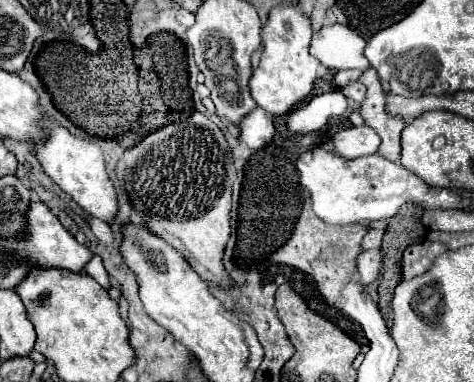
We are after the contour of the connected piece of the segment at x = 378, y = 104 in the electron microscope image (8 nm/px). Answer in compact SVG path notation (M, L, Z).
M367 69L363 73L363 77L359 79L363 81L363 85L367 85L367 97L361 103L361 117L365 119L365 123L379 133L381 137L381 145L379 145L379 155L383 155L389 161L399 161L399 153L401 153L401 131L405 127L405 121L401 117L389 115L387 113L387 93L381 87L381 81L375 73L375 69Z

